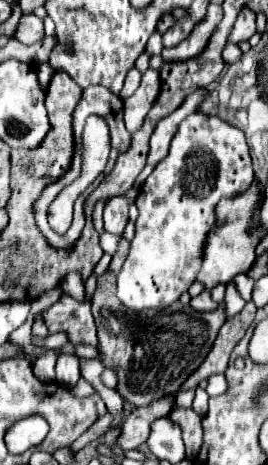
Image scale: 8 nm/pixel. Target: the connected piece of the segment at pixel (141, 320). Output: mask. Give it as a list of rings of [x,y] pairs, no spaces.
[[[122,239],[108,271],[98,277],[98,287],[92,295],[92,315],[96,319],[100,339],[98,351],[104,355],[104,367],[118,371],[118,393],[136,407],[144,407],[154,399],[174,393],[186,381],[186,377],[202,365],[226,317],[222,303],[210,313],[198,313],[180,301],[160,311],[124,311],[120,299],[116,299],[116,275],[120,273],[128,251],[130,243]]]

